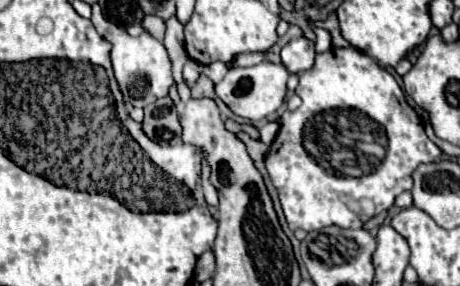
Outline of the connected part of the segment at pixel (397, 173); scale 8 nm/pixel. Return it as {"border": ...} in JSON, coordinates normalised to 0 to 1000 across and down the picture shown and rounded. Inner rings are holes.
{"border":[[[720,164],[693,185],[680,241],[650,262],[641,325],[659,360],[650,381],[611,402],[611,451],[576,549],[585,619],[607,668],[607,703],[633,808],[659,801],[672,815],[720,787],[785,801],[793,773],[854,724],[863,682],[898,661],[898,591],[907,577],[963,549],[963,528],[928,479],[911,402],[885,360],[854,262],[767,164]]]}

